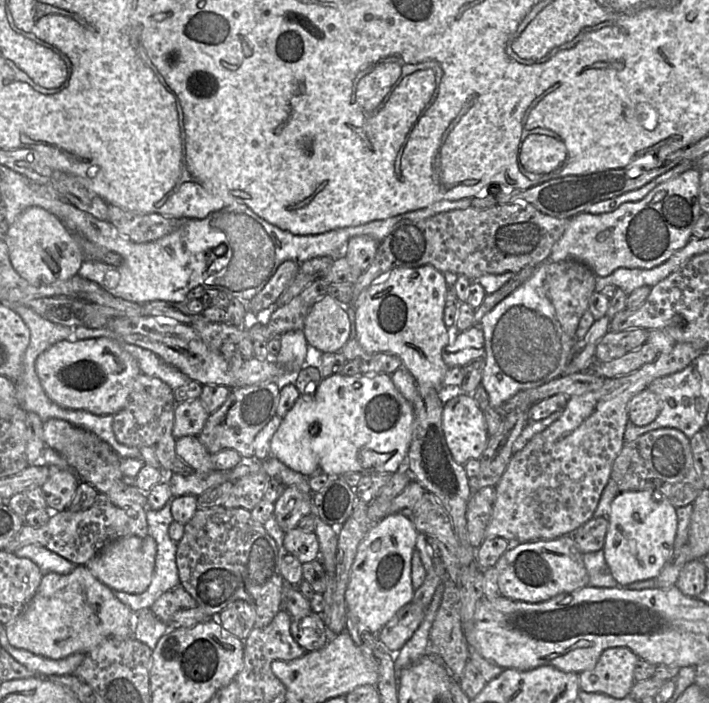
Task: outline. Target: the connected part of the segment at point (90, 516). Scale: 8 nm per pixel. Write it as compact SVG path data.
M98 493L94 503L87 510L72 512L65 509L53 512L49 521L38 528L24 523L4 550L13 553L21 547L35 544L57 553L75 565L85 565L103 547L114 540L127 536L149 535L146 512L147 508L141 506L122 509L114 505L106 494Z

